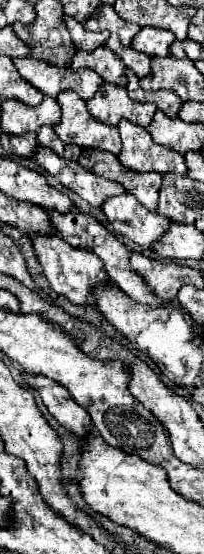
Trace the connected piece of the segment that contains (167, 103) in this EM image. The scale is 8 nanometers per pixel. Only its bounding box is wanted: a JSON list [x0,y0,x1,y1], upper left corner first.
[135,91,181,117]

